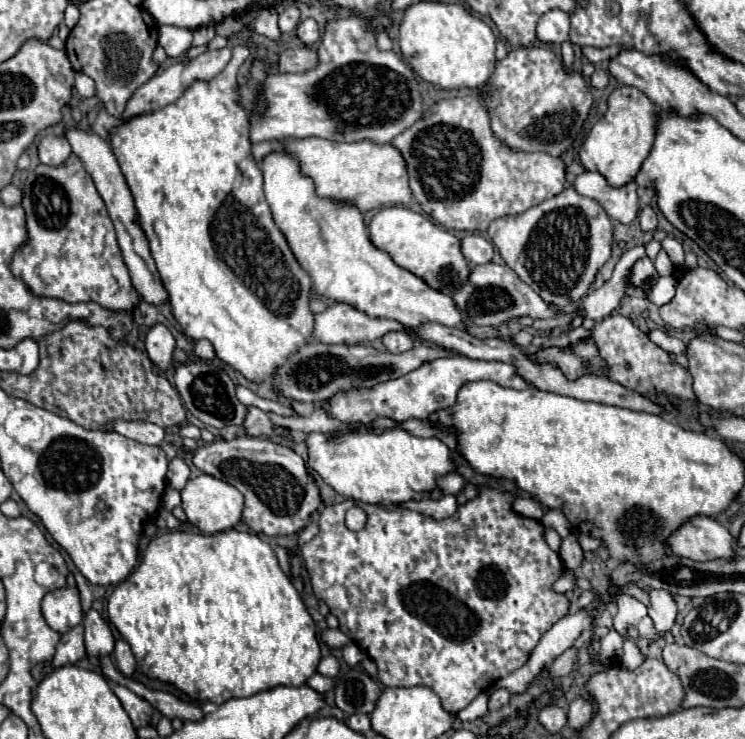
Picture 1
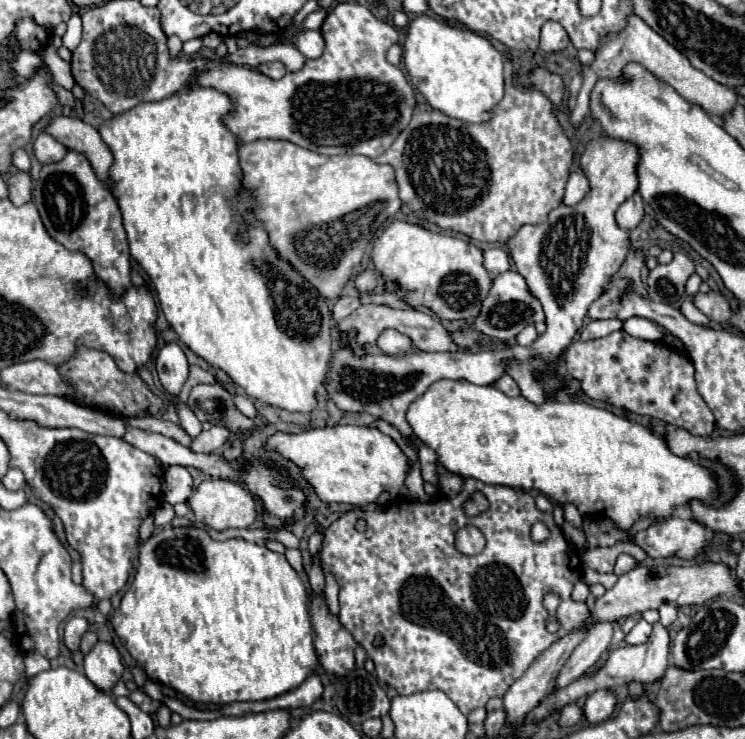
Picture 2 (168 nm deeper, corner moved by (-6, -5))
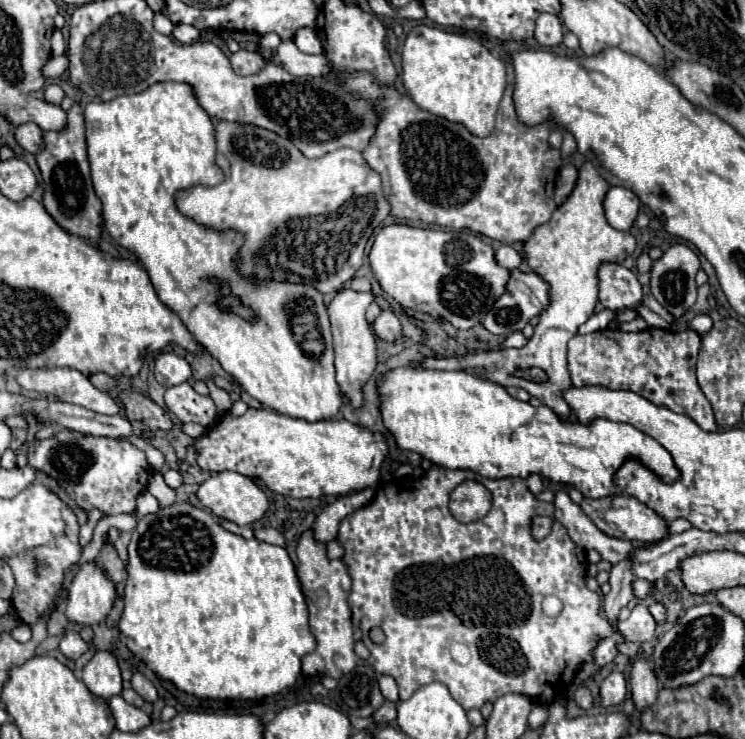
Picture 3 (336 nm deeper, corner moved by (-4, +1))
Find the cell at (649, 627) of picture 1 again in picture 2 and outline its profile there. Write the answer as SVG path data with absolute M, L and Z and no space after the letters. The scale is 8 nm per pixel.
M639 618L639 622L633 626L633 630L625 636L625 642L627 644L643 644L649 640L651 630L653 630L653 626L649 622L645 622L643 618Z

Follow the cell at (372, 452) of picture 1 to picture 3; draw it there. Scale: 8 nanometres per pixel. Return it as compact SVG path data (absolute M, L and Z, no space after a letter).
M249 408L243 416L233 418L225 414L221 422L209 428L207 434L195 440L199 450L197 464L209 472L239 472L253 480L263 482L269 490L293 498L321 498L321 496L345 496L349 492L365 490L377 486L379 470L383 460L389 454L389 444L383 434L369 432L357 424L347 420L319 420L319 422L305 422L301 418L283 416L273 410L255 410Z

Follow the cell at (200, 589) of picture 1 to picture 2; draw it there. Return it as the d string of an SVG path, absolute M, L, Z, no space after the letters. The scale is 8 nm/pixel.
M165 526L139 546L139 564L135 568L135 578L129 584L127 592L123 594L119 608L113 612L111 624L117 632L117 636L121 638L121 642L125 642L125 648L129 650L129 654L137 660L137 664L147 672L147 676L151 680L161 682L161 684L181 692L183 696L187 696L193 702L211 702L211 704L255 702L255 700L269 700L269 698L281 696L289 690L295 690L297 686L301 686L301 682L309 674L315 672L317 654L313 648L313 632L311 632L307 602L309 602L309 594L307 594L299 574L291 568L291 564L287 562L287 558L283 554L271 552L269 548L257 546L243 538L231 538L231 540L217 542L209 536L207 528Z

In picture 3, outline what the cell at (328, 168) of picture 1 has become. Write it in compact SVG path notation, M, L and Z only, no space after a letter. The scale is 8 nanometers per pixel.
M217 122L215 126L215 136L217 136L217 164L223 168L225 172L225 180L221 184L217 184L215 188L207 188L207 186L195 186L191 190L183 190L177 194L177 206L179 210L193 218L197 224L203 224L207 228L213 228L213 230L229 230L229 228L235 228L239 230L243 236L245 236L245 244L241 248L241 266L239 270L249 276L249 278L273 278L273 280L287 280L287 282L299 282L299 284L309 284L313 288L317 288L321 294L327 294L327 296L333 296L337 294L345 282L349 282L355 272L361 268L361 262L363 262L363 250L365 250L365 244L369 240L369 236L373 234L373 230L389 216L391 212L391 206L389 206L389 200L385 198L383 190L381 190L381 176L375 172L375 170L369 170L365 158L361 152L353 150L353 148L339 148L331 154L325 154L323 158L305 158L297 146L293 146L293 142L289 142L287 138L281 138L279 134L275 132L269 132L265 128L259 128L259 126L251 126L251 124L237 124L237 122Z

